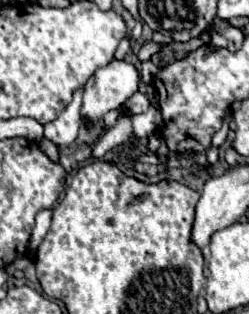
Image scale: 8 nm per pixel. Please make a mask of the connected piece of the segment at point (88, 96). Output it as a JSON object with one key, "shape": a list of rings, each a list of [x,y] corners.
{"shape":[[[112,60],[88,78],[84,84],[82,118],[86,122],[100,120],[108,110],[122,108],[122,104],[138,90],[140,74],[134,64],[126,60]]]}

